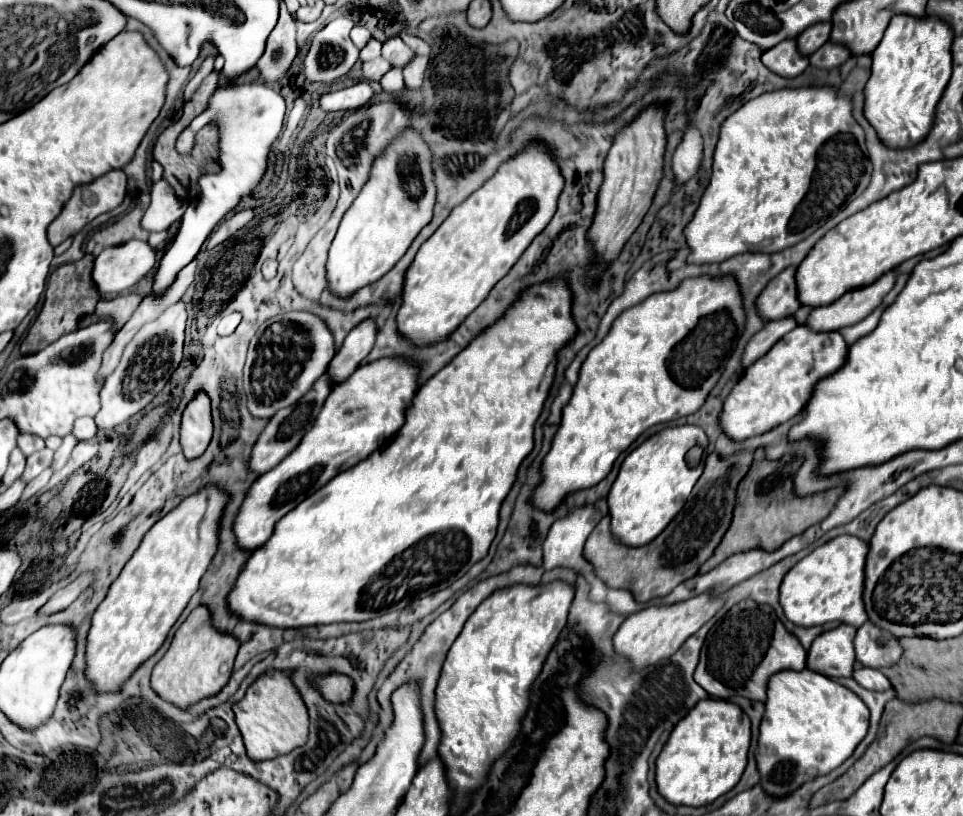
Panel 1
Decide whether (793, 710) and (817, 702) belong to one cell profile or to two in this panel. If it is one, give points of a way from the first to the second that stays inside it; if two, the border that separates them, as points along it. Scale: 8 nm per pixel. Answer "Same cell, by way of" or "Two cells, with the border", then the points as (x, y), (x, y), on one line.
Same cell, by way of (805, 702)

